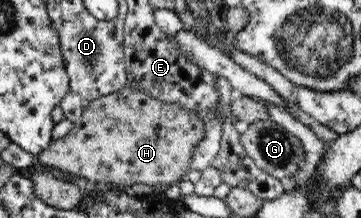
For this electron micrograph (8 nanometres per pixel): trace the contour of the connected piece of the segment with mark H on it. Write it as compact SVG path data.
M125 87L114 94L94 100L82 116L74 123L74 128L61 139L54 139L48 150L38 155L41 164L60 168L64 172L72 172L88 179L91 185L97 182L112 184L172 184L182 180L190 171L192 156L200 142L206 138L204 119L196 113L182 107L180 103L164 102L142 89Z

